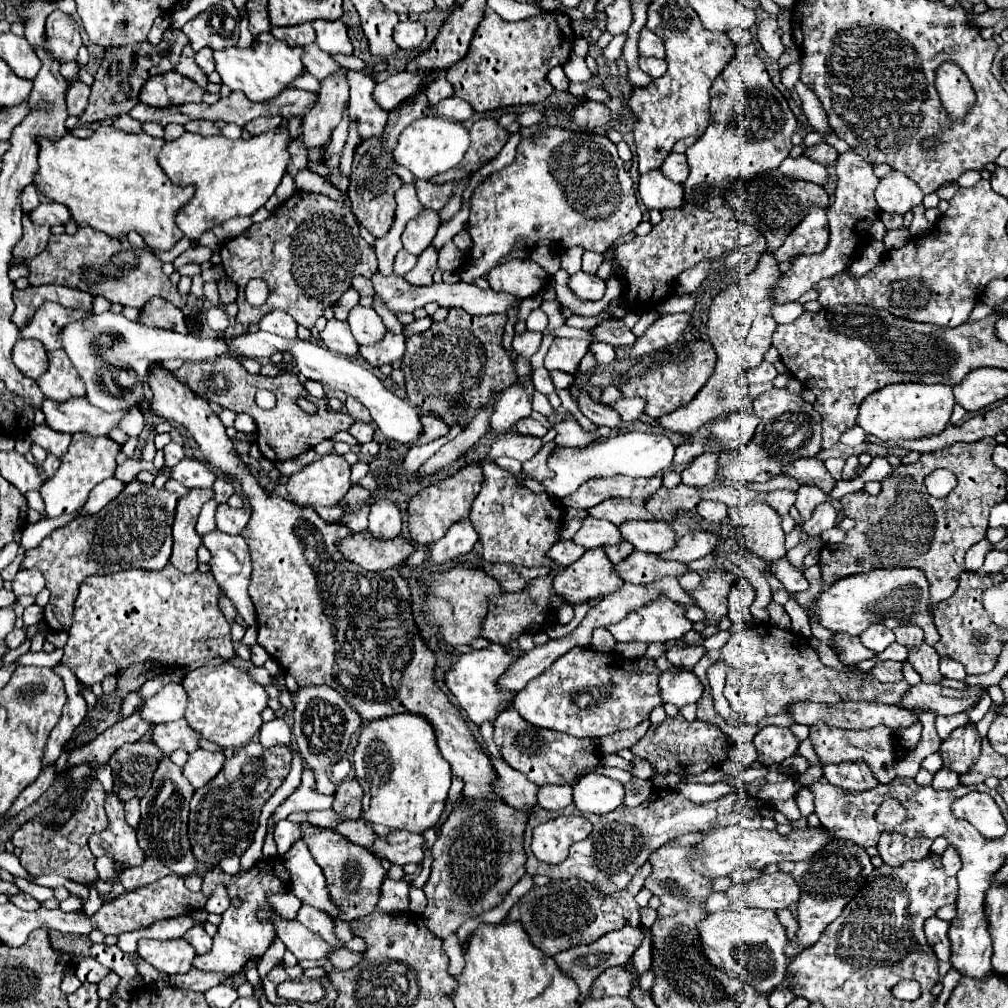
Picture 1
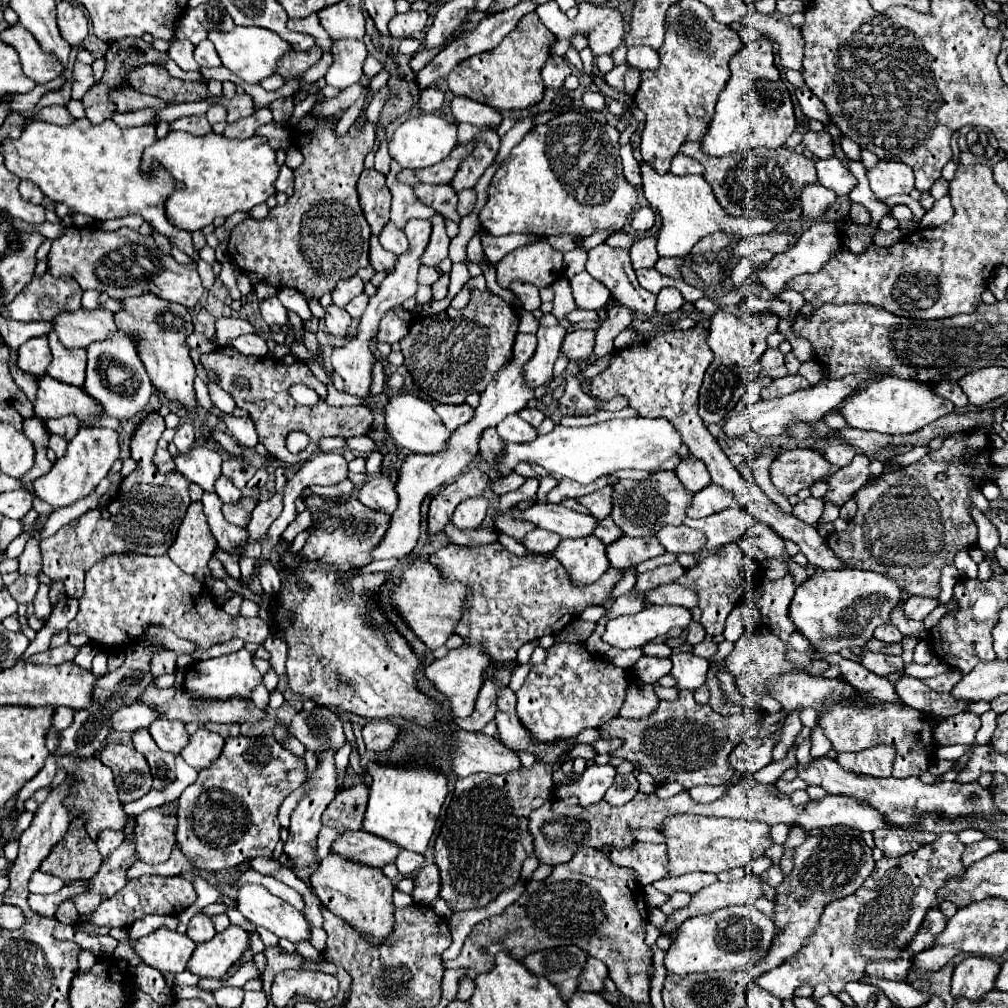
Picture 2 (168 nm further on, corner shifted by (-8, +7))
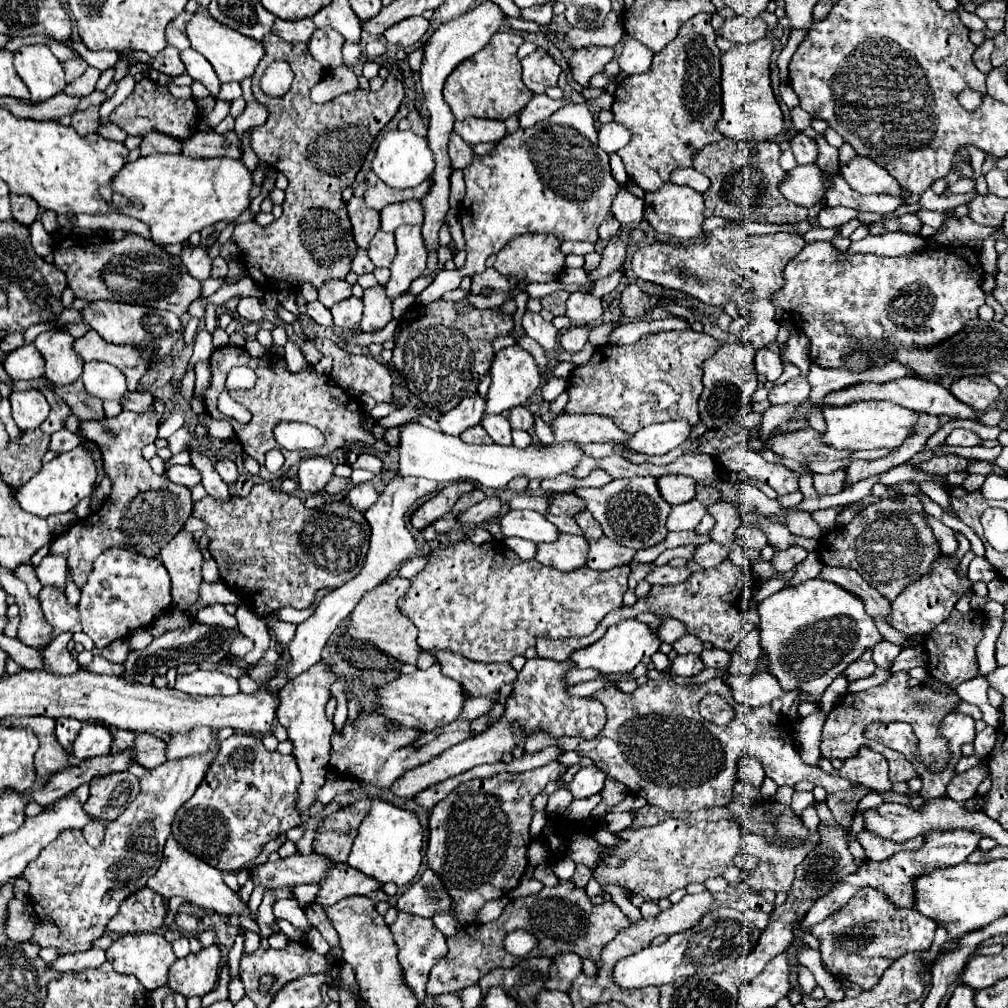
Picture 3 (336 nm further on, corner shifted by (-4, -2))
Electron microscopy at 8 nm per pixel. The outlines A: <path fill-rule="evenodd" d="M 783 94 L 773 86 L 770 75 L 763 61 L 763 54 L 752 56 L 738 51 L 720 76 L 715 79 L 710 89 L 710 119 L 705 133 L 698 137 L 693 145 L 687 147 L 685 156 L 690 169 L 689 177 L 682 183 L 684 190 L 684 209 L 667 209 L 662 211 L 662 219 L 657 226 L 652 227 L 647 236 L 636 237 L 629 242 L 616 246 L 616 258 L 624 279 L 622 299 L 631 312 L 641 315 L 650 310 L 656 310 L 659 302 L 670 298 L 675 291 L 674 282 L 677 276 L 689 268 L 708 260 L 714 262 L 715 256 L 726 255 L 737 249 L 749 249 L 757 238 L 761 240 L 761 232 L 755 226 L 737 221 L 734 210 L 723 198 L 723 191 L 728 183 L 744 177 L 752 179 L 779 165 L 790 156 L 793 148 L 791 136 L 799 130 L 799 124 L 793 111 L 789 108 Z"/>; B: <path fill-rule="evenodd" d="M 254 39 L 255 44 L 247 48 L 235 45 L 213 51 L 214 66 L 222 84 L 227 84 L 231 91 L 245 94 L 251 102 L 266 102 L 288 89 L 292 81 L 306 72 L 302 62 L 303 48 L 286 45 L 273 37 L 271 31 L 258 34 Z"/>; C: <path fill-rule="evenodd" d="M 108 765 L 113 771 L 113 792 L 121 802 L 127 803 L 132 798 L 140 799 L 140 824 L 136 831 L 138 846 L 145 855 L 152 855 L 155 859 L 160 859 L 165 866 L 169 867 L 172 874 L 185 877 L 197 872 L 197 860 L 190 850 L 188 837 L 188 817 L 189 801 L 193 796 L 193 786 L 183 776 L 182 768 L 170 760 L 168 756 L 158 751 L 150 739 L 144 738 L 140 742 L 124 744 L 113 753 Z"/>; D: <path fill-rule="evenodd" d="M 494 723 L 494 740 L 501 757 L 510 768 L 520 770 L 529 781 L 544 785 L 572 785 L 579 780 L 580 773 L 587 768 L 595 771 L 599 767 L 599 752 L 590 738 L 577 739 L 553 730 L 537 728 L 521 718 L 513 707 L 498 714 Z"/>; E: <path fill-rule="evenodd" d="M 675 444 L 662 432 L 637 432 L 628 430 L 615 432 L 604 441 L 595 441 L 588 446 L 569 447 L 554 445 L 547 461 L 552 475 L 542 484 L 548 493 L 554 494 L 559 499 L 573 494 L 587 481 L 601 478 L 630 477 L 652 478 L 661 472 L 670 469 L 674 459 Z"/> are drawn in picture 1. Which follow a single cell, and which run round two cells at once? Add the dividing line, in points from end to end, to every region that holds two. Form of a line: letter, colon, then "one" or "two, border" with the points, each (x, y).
A: one
B: one
C: two, border (164, 756), (157, 761), (149, 789), (140, 799)
D: one
E: one

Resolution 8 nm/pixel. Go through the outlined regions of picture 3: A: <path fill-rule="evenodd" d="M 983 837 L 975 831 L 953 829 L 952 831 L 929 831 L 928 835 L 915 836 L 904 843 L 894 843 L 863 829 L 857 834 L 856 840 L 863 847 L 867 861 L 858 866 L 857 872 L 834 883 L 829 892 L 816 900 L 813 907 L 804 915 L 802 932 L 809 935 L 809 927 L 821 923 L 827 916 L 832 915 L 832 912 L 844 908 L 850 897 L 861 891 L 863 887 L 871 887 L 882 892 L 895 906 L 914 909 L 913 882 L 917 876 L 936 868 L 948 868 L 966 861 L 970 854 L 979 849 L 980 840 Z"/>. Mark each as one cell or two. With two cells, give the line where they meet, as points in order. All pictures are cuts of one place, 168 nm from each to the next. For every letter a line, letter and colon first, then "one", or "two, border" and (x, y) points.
A: two, border (924, 835), (920, 847), (898, 851), (878, 861), (867, 859)

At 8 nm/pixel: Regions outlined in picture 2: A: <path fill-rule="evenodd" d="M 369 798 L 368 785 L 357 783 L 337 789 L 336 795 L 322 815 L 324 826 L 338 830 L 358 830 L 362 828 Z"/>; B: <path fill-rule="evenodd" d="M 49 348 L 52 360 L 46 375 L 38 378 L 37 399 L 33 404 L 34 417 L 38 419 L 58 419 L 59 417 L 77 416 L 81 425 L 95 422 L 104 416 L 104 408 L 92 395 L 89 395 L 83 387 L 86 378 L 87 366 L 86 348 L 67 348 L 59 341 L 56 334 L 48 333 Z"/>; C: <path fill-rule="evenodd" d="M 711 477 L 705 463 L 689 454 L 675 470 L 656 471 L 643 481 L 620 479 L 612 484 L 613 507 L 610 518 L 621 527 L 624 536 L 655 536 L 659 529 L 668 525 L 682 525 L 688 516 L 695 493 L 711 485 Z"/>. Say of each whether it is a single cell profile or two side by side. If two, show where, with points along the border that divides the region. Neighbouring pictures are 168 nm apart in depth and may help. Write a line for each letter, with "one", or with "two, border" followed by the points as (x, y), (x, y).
A: one
B: two, border (46, 375), (48, 374), (62, 382), (82, 387)
C: two, border (675, 470), (676, 476), (684, 487), (694, 493)

